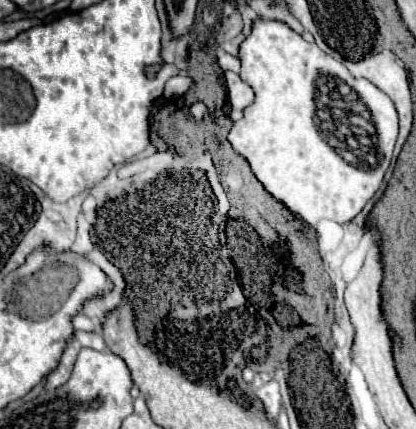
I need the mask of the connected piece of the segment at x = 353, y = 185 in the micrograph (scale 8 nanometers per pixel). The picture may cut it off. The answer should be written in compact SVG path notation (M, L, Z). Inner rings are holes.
M257 20L257 22L255 22L255 26L253 26L253 32L251 32L251 34L249 34L249 36L247 36L247 40L245 40L245 42L243 42L243 44L241 44L241 48L239 48L239 58L241 58L241 72L239 72L239 74L241 74L241 78L243 78L243 80L245 80L245 82L247 82L247 84L249 84L249 86L251 86L251 88L253 88L253 90L255 90L255 102L253 102L253 104L251 104L251 106L249 106L249 108L245 108L245 116L243 116L243 118L241 118L241 120L237 120L237 122L233 122L233 128L231 128L231 132L229 132L229 142L231 142L231 144L233 144L233 148L235 148L235 150L237 150L237 152L239 152L239 154L241 154L241 156L245 156L245 158L247 158L247 160L249 160L249 164L251 164L251 170L253 170L253 172L255 172L255 176L257 176L257 178L259 178L259 182L261 182L261 184L263 184L263 186L265 186L265 190L267 190L267 192L271 192L271 194L273 194L273 196L275 196L275 198L277 198L277 200L281 200L281 202L283 202L283 204L285 204L285 206L287 206L287 208L289 208L289 210L291 210L291 212L293 212L293 214L297 214L297 216L299 216L299 218L301 218L301 220L305 220L305 222L307 222L307 224L311 224L311 226L317 226L317 224L319 224L319 222L323 222L323 220L335 220L335 222L349 222L349 220L353 220L353 218L355 218L355 216L357 216L357 214L359 214L359 212L361 212L361 210L363 210L363 206L365 206L365 204L367 204L367 202L369 202L369 200L371 200L371 198L373 198L373 196L375 196L375 192L377 192L377 190L379 190L379 186L381 186L381 184L383 184L383 176L385 176L385 172L387 172L387 168L389 168L389 164L391 164L391 156L393 156L393 146L395 146L395 140L397 140L397 137L398 137L398 132L399 132L399 118L398 118L398 114L397 114L397 110L395 110L395 106L393 106L393 102L391 102L391 98L389 98L389 96L387 96L387 94L383 94L383 92L381 92L381 90L379 90L379 88L375 88L375 86L373 86L373 84L371 84L371 82L367 82L367 80L363 80L363 86L361 86L361 82L357 82L357 92L359 92L359 96L361 96L361 100L365 100L365 104L363 104L363 102L361 102L361 100L359 100L359 96L357 96L357 92L355 92L355 90L353 90L353 88L351 88L351 86L349 86L349 80L353 80L353 78L351 78L351 74L349 74L349 72L347 72L347 70L345 70L345 66L343 66L343 64L339 64L339 62L337 62L337 60L333 60L333 58L331 58L331 56L327 56L327 54L325 54L325 52L323 52L323 50L321 50L321 48L319 48L319 46L317 46L317 44L309 44L309 42L305 42L305 40L303 40L303 38L301 38L301 36L299 36L299 34L297 34L297 32L293 32L293 30L291 30L291 28L287 28L287 26L285 26L285 24L281 24L281 22L269 22L269 20ZM317 76L321 76L321 84L315 84L315 80L317 80ZM313 84L315 84L315 86L317 86L317 96L315 96L315 102L317 102L317 104L313 104Z

